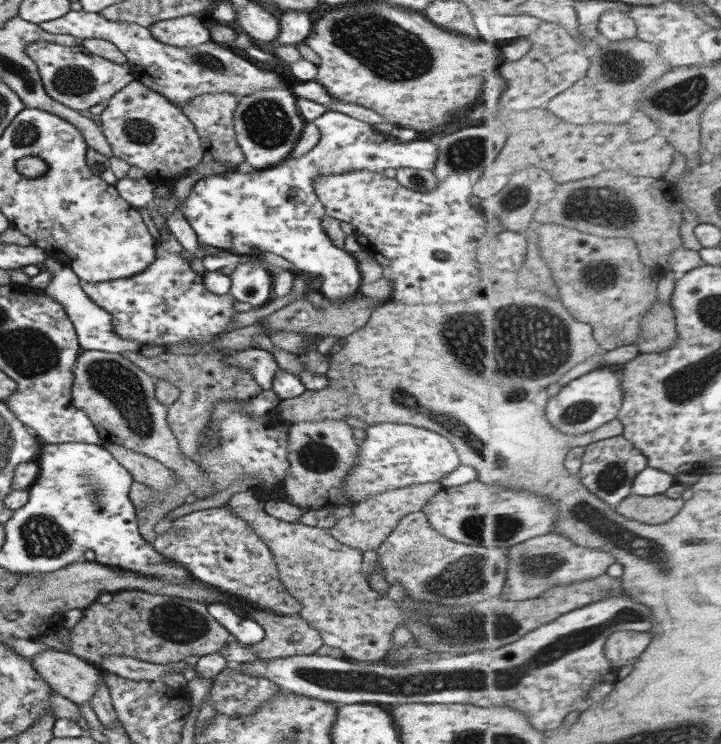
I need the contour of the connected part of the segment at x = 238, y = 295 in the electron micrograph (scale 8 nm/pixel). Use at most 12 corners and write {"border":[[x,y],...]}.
{"border":[[260,262],[238,264],[229,292],[259,308],[272,300],[273,278]]}

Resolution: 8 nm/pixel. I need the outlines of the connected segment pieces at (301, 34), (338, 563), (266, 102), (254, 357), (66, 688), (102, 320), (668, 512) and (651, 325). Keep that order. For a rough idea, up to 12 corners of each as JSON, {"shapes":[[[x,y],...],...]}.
{"shapes":[[[285,11],[276,40],[294,47],[313,29],[309,11]],[[250,490],[224,508],[268,546],[323,644],[380,662],[401,624],[441,656],[490,646],[488,609],[394,602],[363,552],[270,516]],[[287,86],[238,99],[234,132],[245,161],[289,158],[306,121]],[[257,348],[230,350],[225,361],[249,372],[263,390],[279,366]],[[47,648],[34,670],[76,705],[90,703],[102,671],[72,652]],[[52,257],[42,290],[63,304],[84,351],[137,352],[112,314],[91,302],[68,265]],[[633,494],[616,509],[656,525],[682,512],[684,498]],[[658,302],[642,320],[641,353],[681,341],[672,304]]]}

